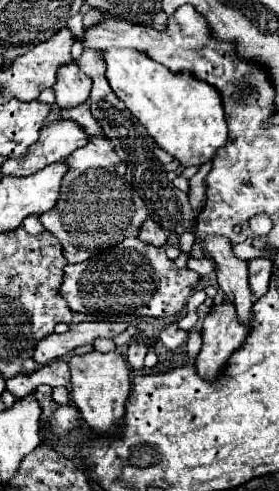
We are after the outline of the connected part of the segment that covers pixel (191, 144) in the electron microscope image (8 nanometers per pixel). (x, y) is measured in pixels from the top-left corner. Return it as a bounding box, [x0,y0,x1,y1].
[104,49,228,167]

